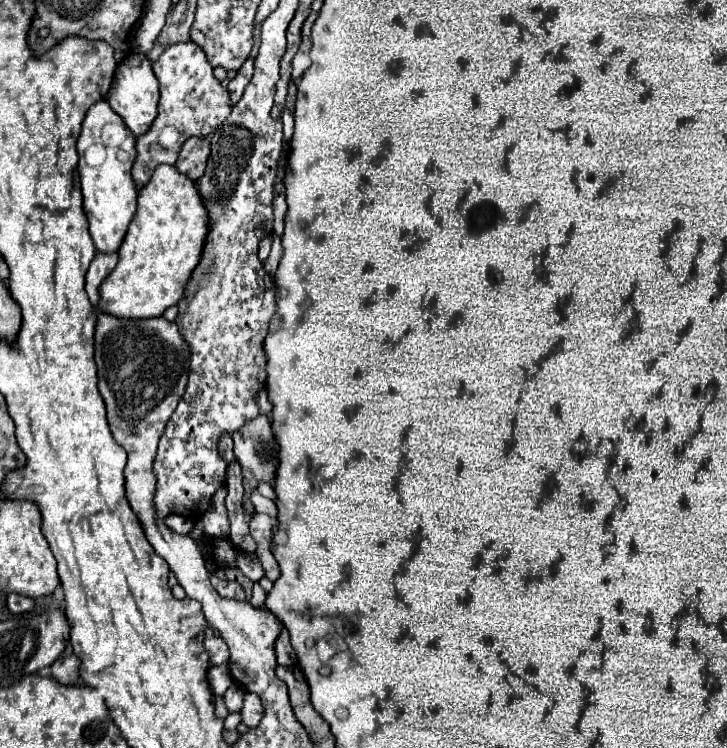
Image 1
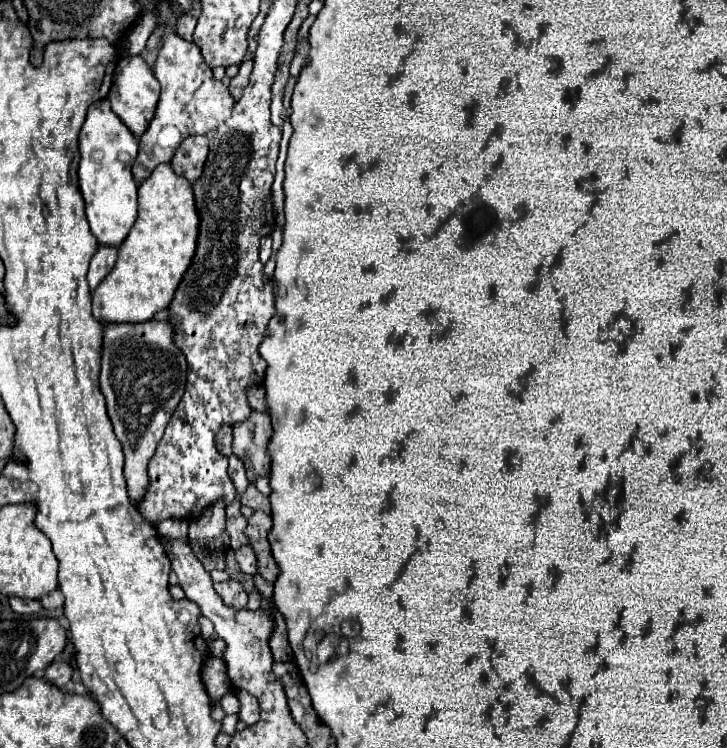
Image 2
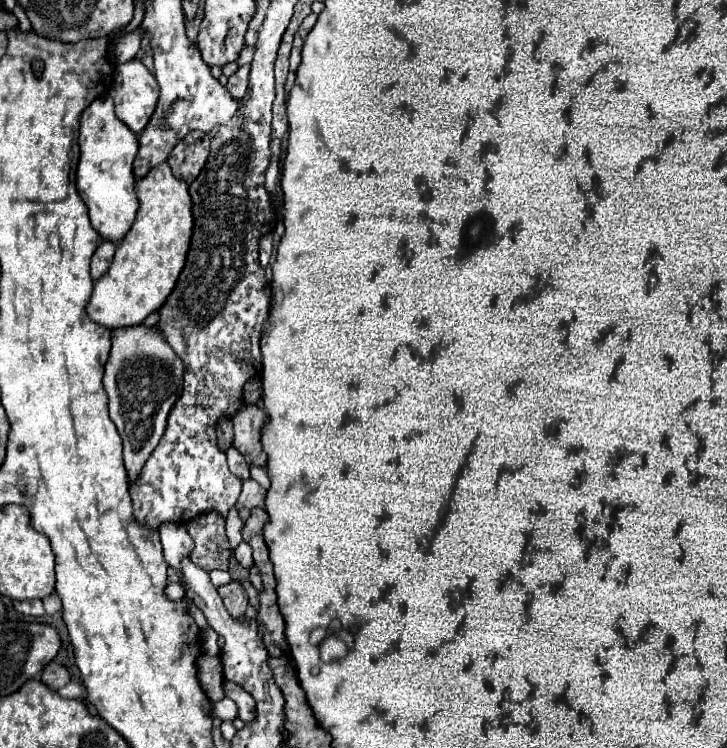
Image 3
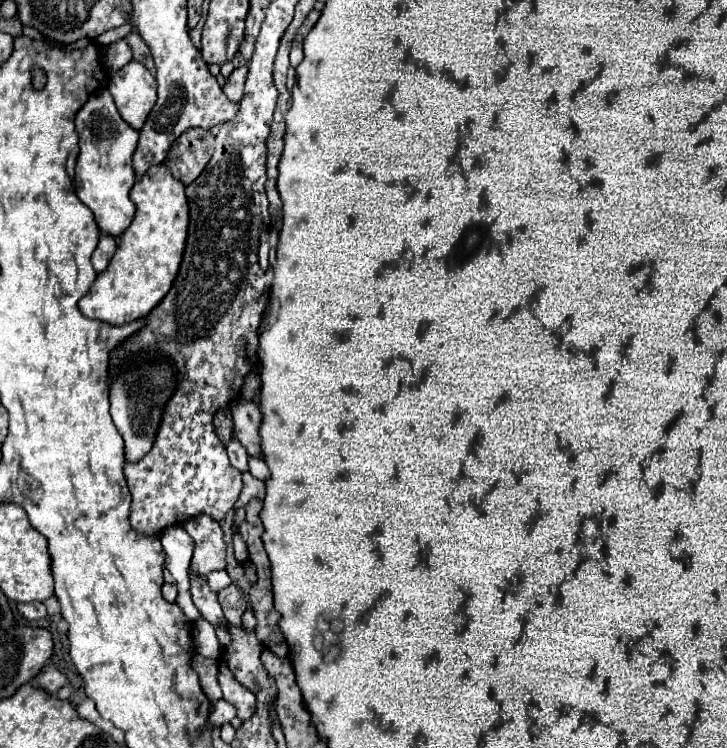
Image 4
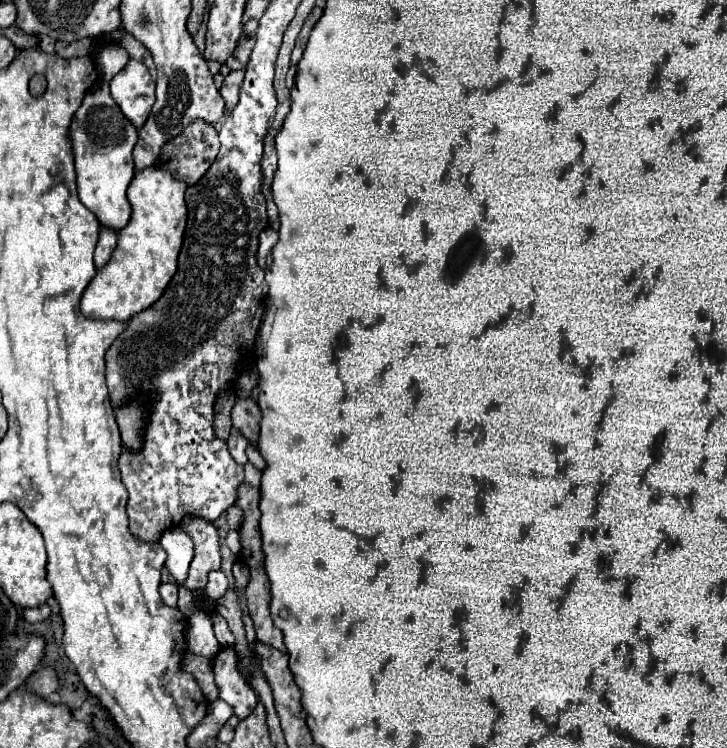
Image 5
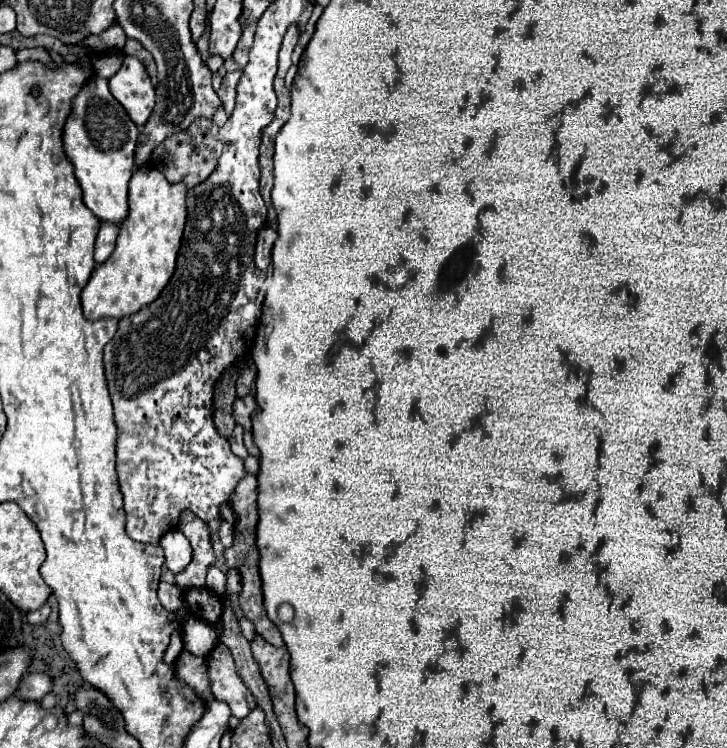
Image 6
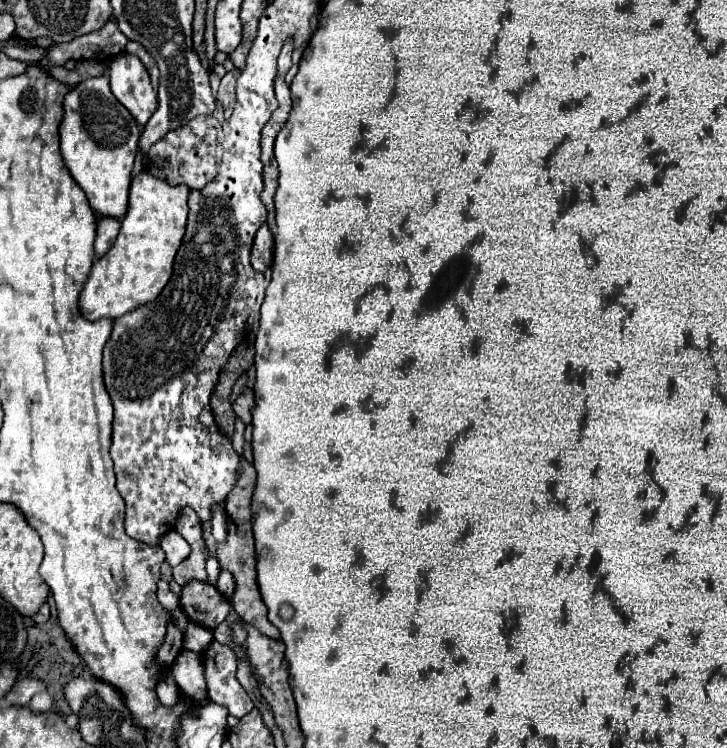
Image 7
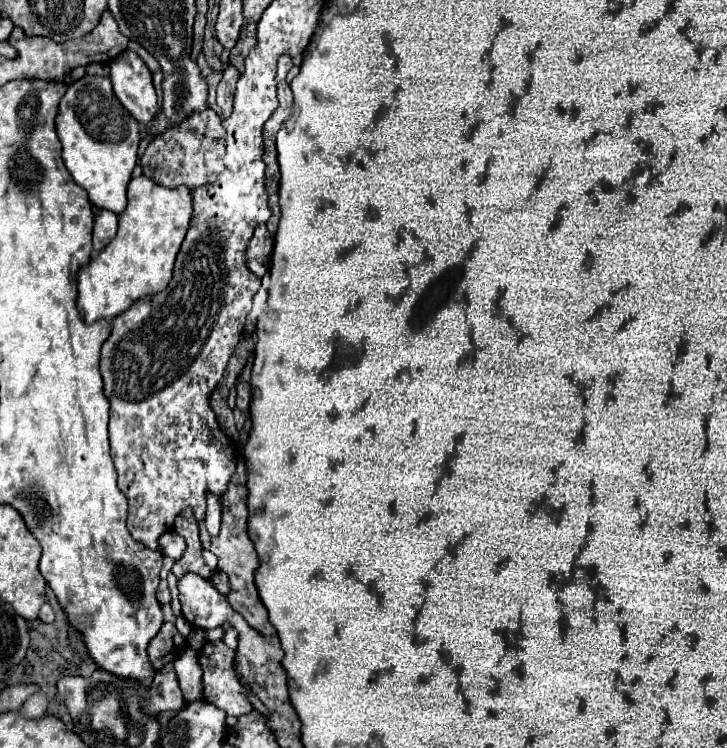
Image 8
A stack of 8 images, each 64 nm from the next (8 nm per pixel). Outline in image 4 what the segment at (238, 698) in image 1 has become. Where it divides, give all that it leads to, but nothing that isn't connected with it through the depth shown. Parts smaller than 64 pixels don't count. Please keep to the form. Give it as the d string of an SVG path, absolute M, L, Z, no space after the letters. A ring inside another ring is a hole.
M218 700L216 704L212 704L212 712L208 718L208 728L220 728L224 722L230 722L236 716L236 708L232 704L228 704L226 700Z

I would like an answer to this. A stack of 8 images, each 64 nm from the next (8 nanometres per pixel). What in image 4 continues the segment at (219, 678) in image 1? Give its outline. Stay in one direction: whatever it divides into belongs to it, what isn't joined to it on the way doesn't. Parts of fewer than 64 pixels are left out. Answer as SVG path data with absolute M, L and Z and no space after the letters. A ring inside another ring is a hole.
M196 654L190 662L190 666L194 668L194 672L198 674L200 678L200 684L202 684L202 690L204 694L210 698L210 702L216 702L222 698L222 692L220 692L220 686L218 686L218 660L210 660L210 658L204 658L200 654Z

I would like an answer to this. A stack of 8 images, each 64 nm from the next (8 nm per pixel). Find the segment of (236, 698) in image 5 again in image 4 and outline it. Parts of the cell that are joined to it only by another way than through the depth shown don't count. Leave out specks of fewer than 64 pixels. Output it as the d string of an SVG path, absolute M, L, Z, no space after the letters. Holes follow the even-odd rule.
M220 658L220 672L218 672L218 682L220 682L220 688L224 692L224 700L234 704L236 710L238 710L238 718L240 720L248 720L252 714L254 714L254 708L256 708L256 696L246 688L242 686L232 670L228 668L228 662L224 658Z

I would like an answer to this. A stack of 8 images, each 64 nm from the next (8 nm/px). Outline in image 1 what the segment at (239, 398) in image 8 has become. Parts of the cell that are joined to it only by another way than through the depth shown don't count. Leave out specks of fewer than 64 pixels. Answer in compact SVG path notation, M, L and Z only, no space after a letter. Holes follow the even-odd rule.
M260 414L234 432L234 454L244 472L246 496L260 484L274 480L278 468L278 448L272 448L270 418Z

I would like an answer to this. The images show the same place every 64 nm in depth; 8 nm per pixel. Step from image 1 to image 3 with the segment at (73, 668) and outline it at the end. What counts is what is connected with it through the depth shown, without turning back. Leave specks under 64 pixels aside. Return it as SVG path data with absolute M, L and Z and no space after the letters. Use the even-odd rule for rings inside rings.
M54 660L54 662L50 662L50 664L42 670L40 680L42 680L48 688L52 688L52 690L60 690L62 686L66 686L66 684L70 682L70 676L68 676L68 670Z

